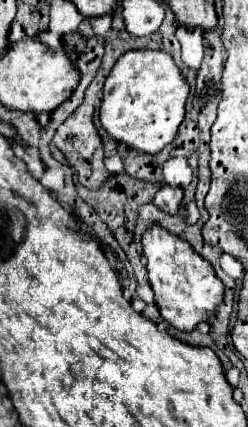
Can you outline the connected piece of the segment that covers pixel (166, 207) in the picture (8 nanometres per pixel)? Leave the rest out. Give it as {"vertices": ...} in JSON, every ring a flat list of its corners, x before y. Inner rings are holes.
{"vertices":[[162,185,158,193,154,195,154,205,166,213,176,213,182,205,182,187,172,187,172,185]]}

